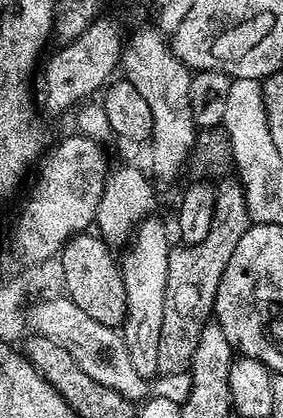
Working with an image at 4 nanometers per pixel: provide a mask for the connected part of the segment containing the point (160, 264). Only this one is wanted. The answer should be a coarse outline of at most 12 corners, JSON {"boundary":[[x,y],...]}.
{"boundary":[[150,216],[120,255],[119,331],[132,367],[158,373],[171,241]]}

